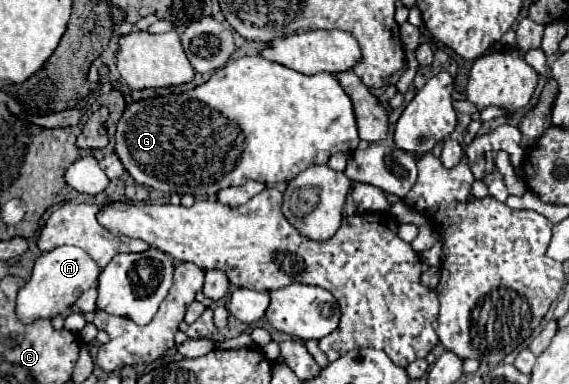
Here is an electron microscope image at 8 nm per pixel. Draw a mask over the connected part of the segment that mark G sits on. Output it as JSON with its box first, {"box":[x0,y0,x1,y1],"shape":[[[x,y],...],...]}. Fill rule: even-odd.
{"box":[116,56,358,198],"shape":[[[264,56],[228,60],[206,84],[194,90],[132,102],[126,106],[116,130],[116,154],[138,184],[166,194],[192,194],[200,198],[214,196],[228,186],[242,186],[248,180],[262,184],[290,182],[306,168],[326,164],[336,152],[354,152],[358,142],[352,100],[334,74],[306,76]]]}

